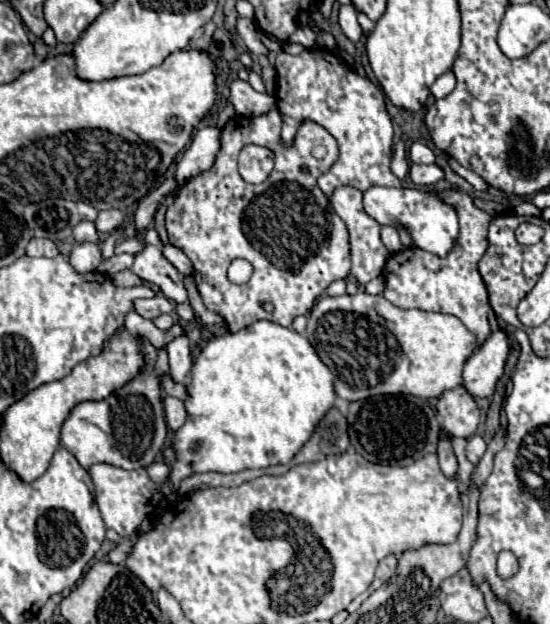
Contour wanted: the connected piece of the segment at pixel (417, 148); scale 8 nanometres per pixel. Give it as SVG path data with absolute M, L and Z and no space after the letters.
M414 143L408 153L410 153L410 161L412 163L434 163L434 159L436 159L434 153L422 143Z

